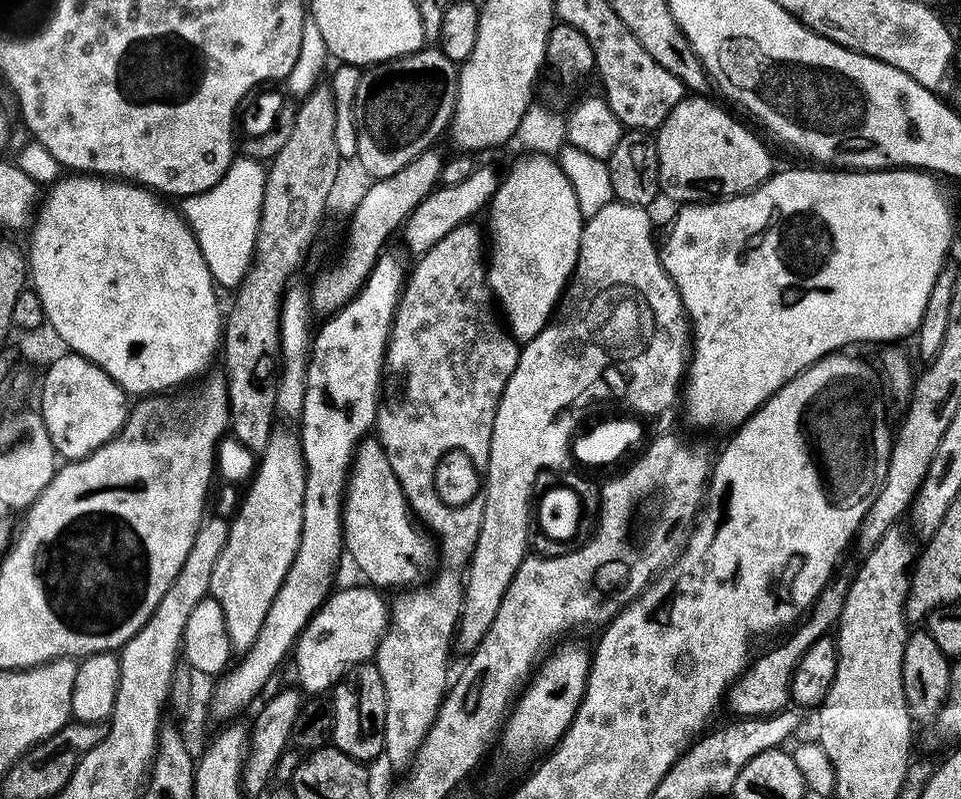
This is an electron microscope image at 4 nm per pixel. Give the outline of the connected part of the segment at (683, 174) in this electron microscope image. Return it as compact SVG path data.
M700 94L685 95L674 110L662 122L662 126L654 133L654 143L658 154L658 174L660 175L659 191L664 192L672 200L677 200L677 205L694 204L707 201L709 198L727 198L730 196L741 196L743 192L751 192L768 179L774 171L772 156L768 148L747 128L739 124L730 113L727 107L719 108L711 104Z

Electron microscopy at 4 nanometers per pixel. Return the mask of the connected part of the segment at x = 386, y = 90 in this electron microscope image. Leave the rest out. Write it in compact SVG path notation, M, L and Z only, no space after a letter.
M425 46L419 52L401 56L399 60L389 60L387 64L377 64L361 71L358 82L356 107L356 160L372 178L396 174L424 151L436 144L440 135L445 135L446 126L452 123L452 113L456 110L457 61L446 58L439 47Z

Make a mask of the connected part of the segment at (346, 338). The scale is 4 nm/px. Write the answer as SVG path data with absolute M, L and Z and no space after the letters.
M381 255L372 272L369 274L367 280L361 285L359 292L347 301L339 310L333 320L328 321L320 330L320 333L315 333L314 339L310 344L310 355L308 357L308 366L304 369L304 405L299 410L298 419L300 419L300 436L298 435L298 447L301 456L304 457L304 509L302 510L302 534L300 535L300 545L298 546L298 554L294 558L294 562L290 566L290 570L286 574L286 578L282 582L282 586L278 590L278 594L274 598L274 602L270 606L270 610L266 614L266 618L262 622L262 630L258 630L256 637L247 645L248 653L240 660L240 665L236 669L223 673L220 685L216 688L216 693L211 693L210 696L210 712L214 717L221 716L222 719L228 720L231 716L236 716L264 687L268 684L268 679L276 672L276 667L283 662L284 659L289 659L290 653L293 651L296 637L303 632L304 627L308 625L312 615L317 612L324 605L325 600L328 599L330 593L333 591L332 575L336 572L336 559L342 556L344 552L344 521L342 519L342 507L344 504L344 494L346 485L350 477L350 469L353 464L353 457L357 454L357 449L361 446L361 441L365 439L373 431L376 423L376 414L382 403L382 377L386 372L386 353L388 350L388 342L392 334L392 319L396 317L396 307L400 304L400 294L404 290L406 283L406 268L404 272L404 264L396 256Z

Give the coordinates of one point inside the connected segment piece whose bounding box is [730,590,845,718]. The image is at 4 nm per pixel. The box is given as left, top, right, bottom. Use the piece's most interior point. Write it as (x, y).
(765, 687)

